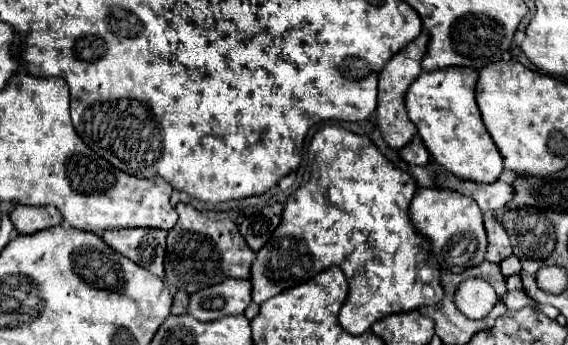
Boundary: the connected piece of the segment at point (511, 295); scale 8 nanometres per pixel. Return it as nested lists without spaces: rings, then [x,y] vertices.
[[[511,290],[505,294],[503,302],[507,304],[509,310],[519,310],[519,308],[525,308],[525,306],[531,306],[535,308],[535,300],[531,300],[523,290]]]

